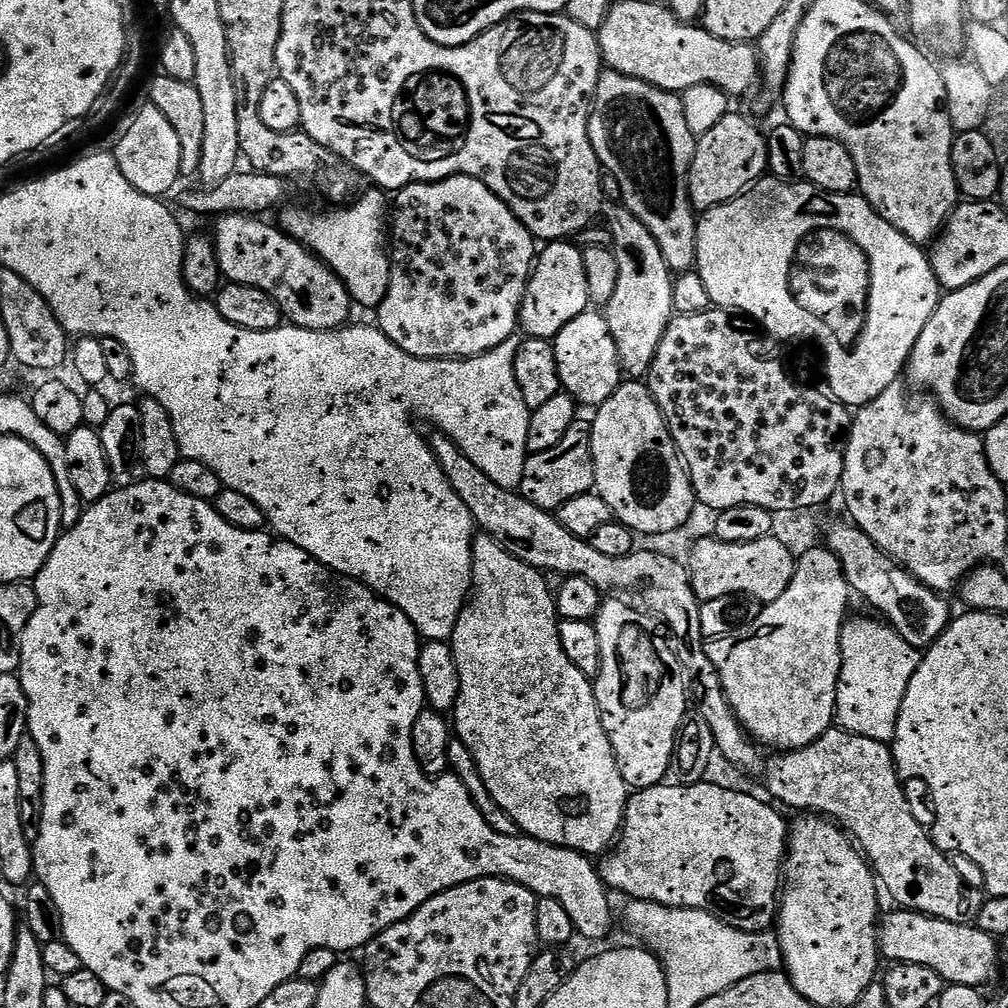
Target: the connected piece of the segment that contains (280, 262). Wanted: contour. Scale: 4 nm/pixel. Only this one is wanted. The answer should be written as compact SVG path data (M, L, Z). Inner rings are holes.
M252 214L239 216L222 216L215 221L214 243L220 275L229 284L245 284L254 286L254 290L262 290L262 294L270 294L280 308L281 317L289 325L306 330L319 332L334 332L337 328L349 323L348 315L354 309L354 301L348 294L348 289L332 272L331 268L318 256L313 256L303 244L293 240L287 232L281 230L275 223L267 224L267 219L257 218Z

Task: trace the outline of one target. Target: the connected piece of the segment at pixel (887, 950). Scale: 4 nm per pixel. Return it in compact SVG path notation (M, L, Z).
M895 910L883 917L878 924L880 938L880 955L892 964L913 964L914 966L930 966L943 980L945 985L974 986L983 989L1000 972L1000 948L997 937L986 934L977 928L975 923L959 924L946 922L933 916L926 916L923 912Z

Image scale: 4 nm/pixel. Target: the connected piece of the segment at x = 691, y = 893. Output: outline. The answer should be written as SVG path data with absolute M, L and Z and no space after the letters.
M665 782L656 784L652 788L641 788L631 793L629 802L624 808L624 822L622 831L615 841L614 847L599 861L598 871L600 877L606 881L609 889L624 888L628 898L649 900L655 904L667 904L681 908L711 909L727 919L730 926L747 928L749 930L764 930L769 927L768 920L775 921L778 916L778 884L776 879L781 879L784 870L784 857L786 855L786 820L785 813L775 807L767 808L756 796L748 792L735 792L732 788L723 788L720 784L681 784L679 782Z

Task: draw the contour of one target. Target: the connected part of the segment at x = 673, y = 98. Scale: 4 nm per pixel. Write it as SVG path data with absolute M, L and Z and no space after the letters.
M601 71L588 119L588 133L594 154L598 154L600 159L601 169L616 179L620 187L619 199L624 207L638 217L650 234L654 234L654 242L658 242L669 272L679 274L693 271L696 267L698 213L692 206L692 199L688 197L688 175L696 153L697 137L692 135L690 126L686 126L686 114L682 114L679 95L655 88L644 80L630 78L621 72Z

